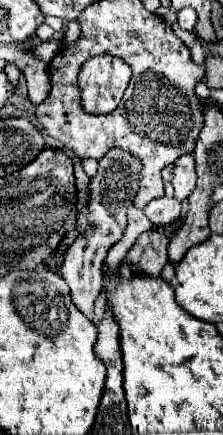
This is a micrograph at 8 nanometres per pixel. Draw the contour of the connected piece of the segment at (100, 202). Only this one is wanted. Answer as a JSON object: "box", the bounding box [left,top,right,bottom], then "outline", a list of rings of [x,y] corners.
{"box":[62,149,140,317],"outline":[[[110,149],[104,159],[98,161],[98,173],[90,179],[88,183],[88,227],[86,231],[80,233],[80,237],[68,247],[66,251],[66,259],[62,263],[62,277],[66,279],[68,287],[70,287],[70,295],[72,295],[72,303],[76,303],[76,307],[86,315],[86,317],[94,317],[94,301],[100,295],[100,281],[102,281],[102,261],[106,259],[108,249],[120,241],[122,231],[126,227],[126,209],[132,207],[134,195],[136,195],[136,187],[134,183],[138,183],[140,179],[140,161],[136,161],[136,157],[132,157],[130,153],[124,153],[124,149]]]}

